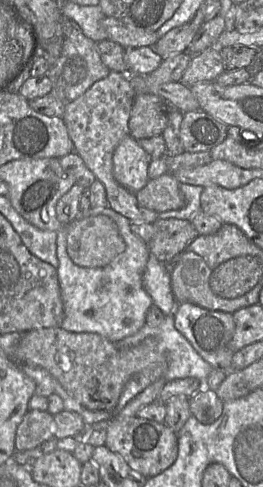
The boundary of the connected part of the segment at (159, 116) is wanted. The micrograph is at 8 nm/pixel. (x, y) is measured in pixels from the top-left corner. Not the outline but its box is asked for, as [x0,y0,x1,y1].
[128,94,168,140]

